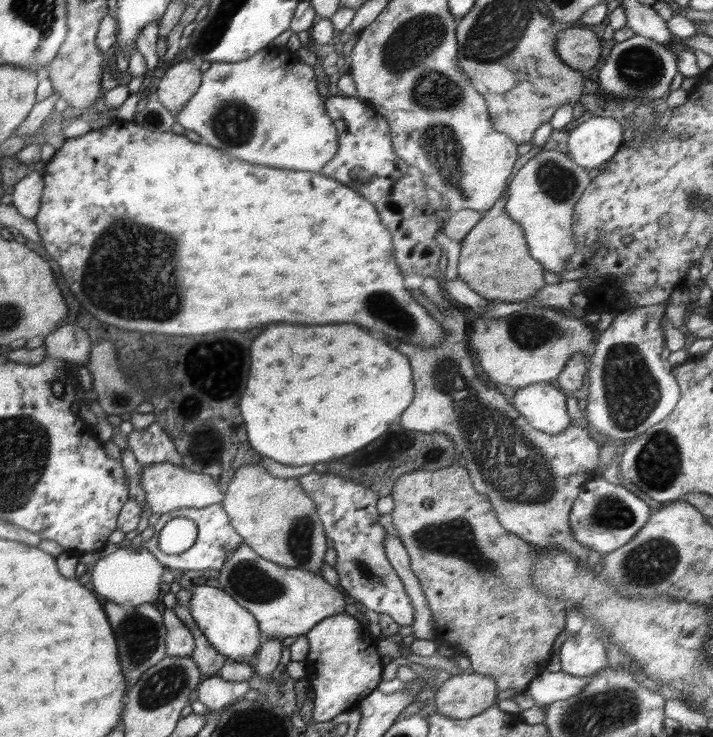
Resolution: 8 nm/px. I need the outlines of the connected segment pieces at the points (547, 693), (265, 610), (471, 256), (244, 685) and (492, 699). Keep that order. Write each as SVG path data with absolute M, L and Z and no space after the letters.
M544 668L526 688L526 693L535 700L536 705L552 704L558 700L568 700L582 692L590 682L590 677L572 676L564 671L549 672Z
M242 542L217 573L220 589L228 593L258 621L260 634L266 638L284 639L305 635L325 618L349 611L346 594L332 586L321 574L286 568L256 554Z
M504 192L460 242L457 271L460 279L487 300L520 302L532 298L547 285L544 280L545 268L540 261L530 256L523 228L504 211L506 200L508 193Z
M208 676L198 685L193 698L200 700L212 712L238 704L249 689L248 681L230 682L216 676Z
M454 673L435 693L430 710L453 718L465 719L497 704L498 688L491 676L478 673Z

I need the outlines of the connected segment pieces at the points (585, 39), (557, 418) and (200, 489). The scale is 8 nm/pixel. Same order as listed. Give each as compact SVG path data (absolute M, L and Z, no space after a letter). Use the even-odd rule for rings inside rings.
M584 26L558 29L554 49L566 66L588 70L601 58L599 41L595 32Z
M535 383L517 390L513 406L530 426L554 436L574 424L568 416L567 398L555 384Z
M172 463L143 466L140 483L145 491L145 500L153 513L168 513L178 508L204 508L210 504L222 503L226 493L218 488L216 481L201 472L186 470Z

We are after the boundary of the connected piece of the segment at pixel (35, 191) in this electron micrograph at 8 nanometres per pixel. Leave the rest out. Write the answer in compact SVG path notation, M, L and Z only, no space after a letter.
M30 172L23 180L10 187L12 202L16 210L27 219L33 219L39 211L44 188L43 174Z

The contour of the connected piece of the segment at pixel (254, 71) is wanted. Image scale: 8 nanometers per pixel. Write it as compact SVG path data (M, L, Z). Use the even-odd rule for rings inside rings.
M266 46L262 51L257 52L254 56L246 58L246 60L240 60L240 62L214 62L211 67L203 73L202 80L198 90L194 93L193 98L190 98L186 102L186 106L176 114L177 122L182 124L186 130L194 130L198 136L200 136L200 143L210 144L210 146L216 146L220 150L226 150L230 156L234 158L240 158L240 160L248 160L252 164L264 164L264 166L274 166L274 168L286 168L288 170L298 171L319 171L324 168L336 154L338 150L338 137L336 134L336 127L332 123L332 118L328 115L325 109L325 101L316 87L316 76L314 75L314 68L304 62L300 62L300 59L296 52L286 50L285 47L280 47L278 56L270 56L273 48L276 46Z

